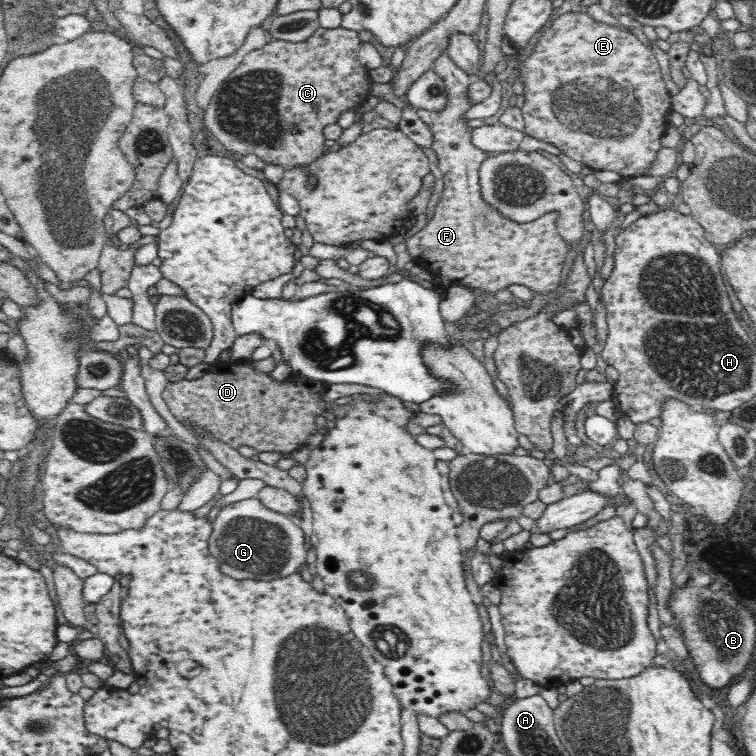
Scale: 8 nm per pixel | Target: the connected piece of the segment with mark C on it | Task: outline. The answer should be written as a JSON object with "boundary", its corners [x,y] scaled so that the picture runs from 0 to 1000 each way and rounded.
{"boundary":[[[423,34],[401,56],[384,57],[362,52],[345,66],[328,69],[320,85],[291,111],[290,119],[270,144],[272,169],[288,183],[294,193],[321,209],[337,204],[353,217],[370,218],[377,225],[410,218],[434,204],[429,194],[426,169],[442,164],[455,146],[468,147],[475,136],[489,127],[492,106],[487,91],[472,77],[479,57],[475,44],[468,40],[452,34],[442,38]]]}

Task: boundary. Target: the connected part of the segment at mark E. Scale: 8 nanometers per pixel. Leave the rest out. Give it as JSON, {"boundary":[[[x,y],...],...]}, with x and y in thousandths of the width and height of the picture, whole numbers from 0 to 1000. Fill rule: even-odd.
{"boundary":[[[754,15],[745,20],[738,20],[734,26],[728,29],[728,34],[718,34],[712,56],[706,57],[704,69],[698,77],[690,82],[683,103],[683,108],[693,112],[693,142],[689,144],[694,159],[694,177],[700,177],[712,185],[731,190],[739,196],[745,204],[757,212],[766,213],[772,220],[787,226],[811,226],[825,234],[839,234],[852,231],[860,217],[868,210],[869,201],[876,196],[873,183],[878,180],[882,171],[881,155],[888,148],[888,132],[881,122],[880,110],[876,106],[872,83],[861,66],[844,53],[839,45],[831,40],[823,40],[812,33],[790,29],[784,21],[775,16]]]}

